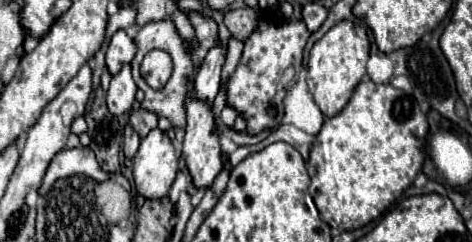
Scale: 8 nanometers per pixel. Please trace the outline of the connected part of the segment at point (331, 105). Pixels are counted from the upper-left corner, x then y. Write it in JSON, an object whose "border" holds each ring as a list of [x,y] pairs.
{"border":[[[338,22],[310,50],[308,58],[308,90],[324,116],[336,116],[350,100],[354,88],[366,74],[370,54],[370,38],[366,28],[356,22]]]}

